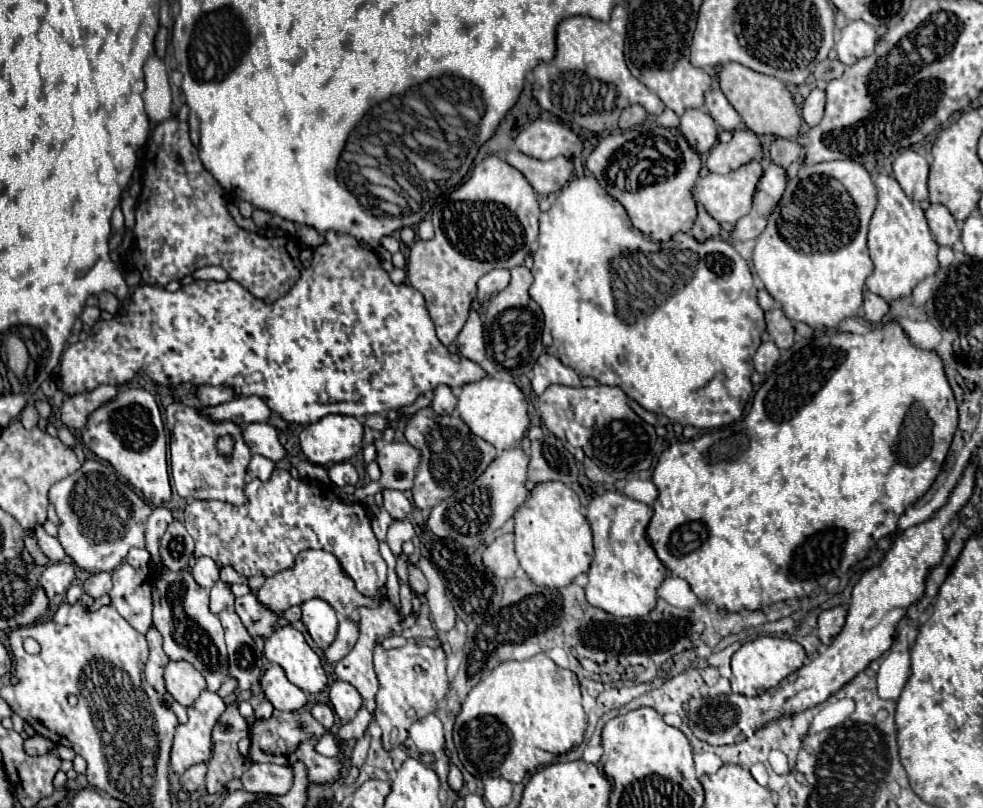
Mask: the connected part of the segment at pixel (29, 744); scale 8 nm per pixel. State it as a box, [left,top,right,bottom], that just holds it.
[24,735,56,755]

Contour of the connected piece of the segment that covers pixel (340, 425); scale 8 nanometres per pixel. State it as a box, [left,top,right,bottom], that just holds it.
[300,415,364,465]

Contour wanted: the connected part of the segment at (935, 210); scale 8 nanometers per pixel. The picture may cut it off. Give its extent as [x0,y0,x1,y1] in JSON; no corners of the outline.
[924,203,960,245]

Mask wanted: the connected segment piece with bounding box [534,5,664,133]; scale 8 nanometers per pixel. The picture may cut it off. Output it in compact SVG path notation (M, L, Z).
M616 6L608 23L592 17L570 17L558 25L558 49L550 63L540 63L534 71L538 85L534 95L540 107L566 123L576 123L592 133L616 131L622 109L630 105L642 105L650 115L662 115L664 103L644 83L632 77L624 59L628 13Z

